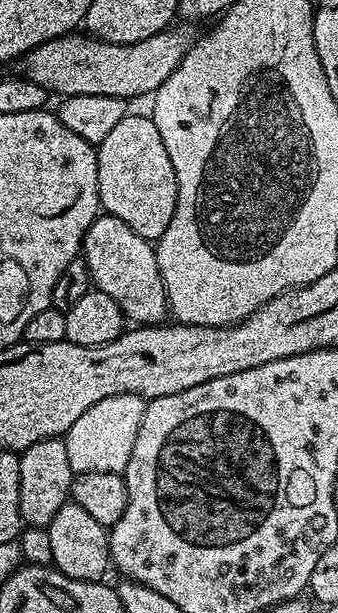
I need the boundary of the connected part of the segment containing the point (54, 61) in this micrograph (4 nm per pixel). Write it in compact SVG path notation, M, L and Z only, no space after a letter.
M169 28L150 36L146 40L138 40L134 44L110 44L100 38L94 38L84 32L63 34L49 42L38 44L22 59L23 77L34 80L34 84L42 84L42 88L59 96L114 96L125 100L140 98L143 94L155 95L157 88L176 71L178 64L188 55L188 48L194 38L184 30Z

